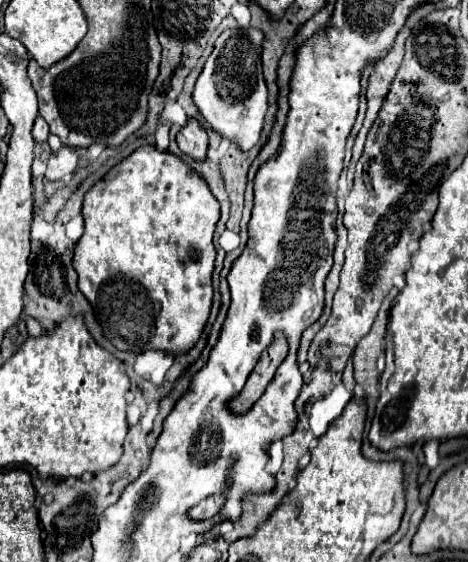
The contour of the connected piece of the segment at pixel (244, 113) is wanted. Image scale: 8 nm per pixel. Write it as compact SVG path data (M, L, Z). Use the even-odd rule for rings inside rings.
M255 28L225 30L217 38L193 90L193 102L211 130L237 144L243 152L257 144L267 114L267 86L261 72L261 40L263 34Z

